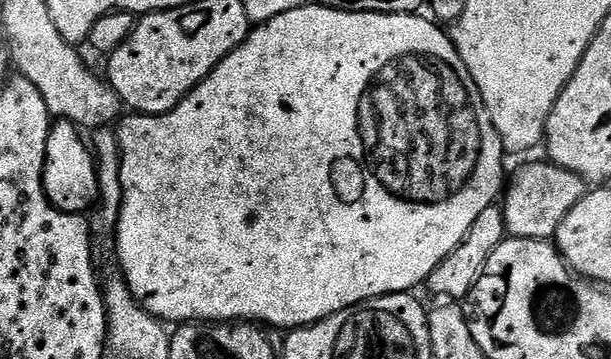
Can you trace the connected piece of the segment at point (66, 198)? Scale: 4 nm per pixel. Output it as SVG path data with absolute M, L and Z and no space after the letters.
M56 122L49 133L47 163L43 167L43 188L49 201L54 207L67 211L70 215L90 212L99 197L99 176L95 157L88 140L79 135L82 135L80 128L74 123Z

